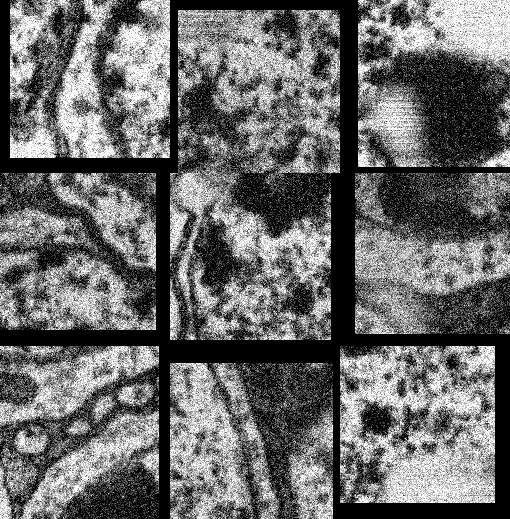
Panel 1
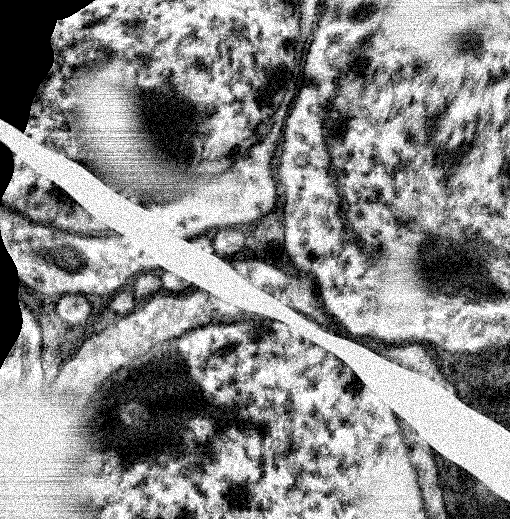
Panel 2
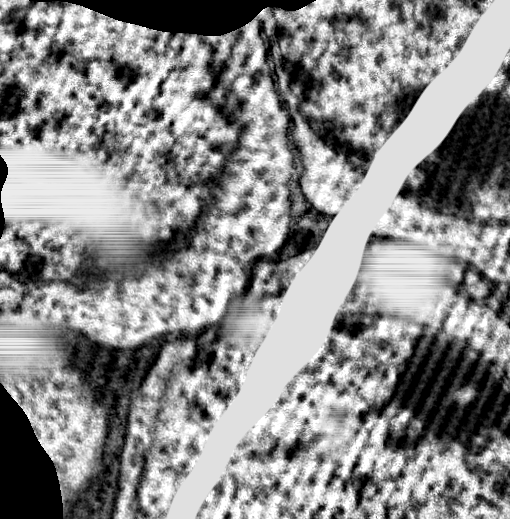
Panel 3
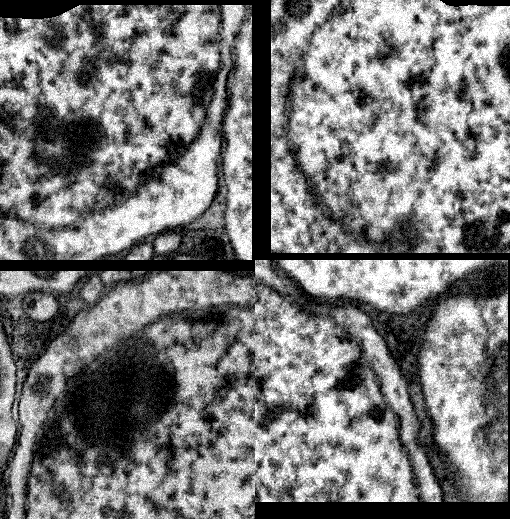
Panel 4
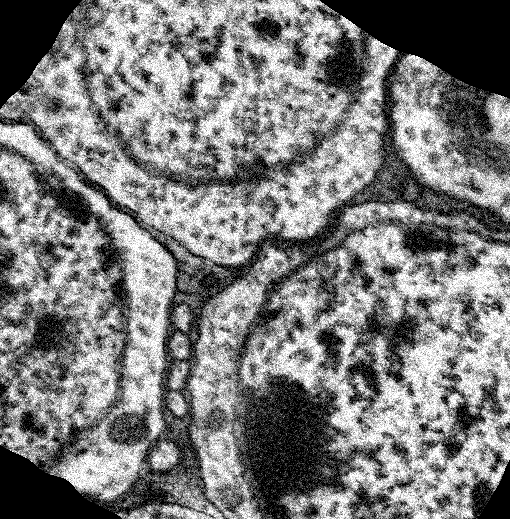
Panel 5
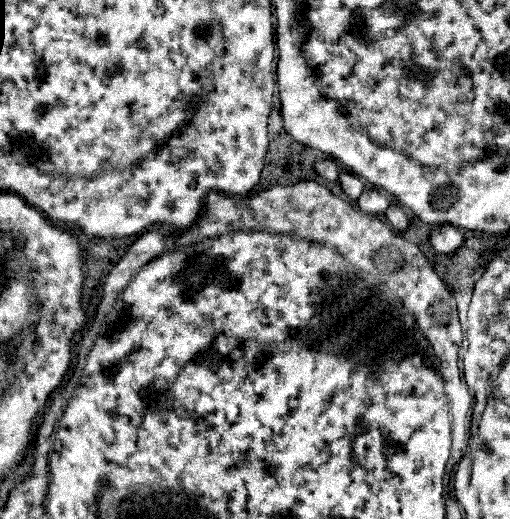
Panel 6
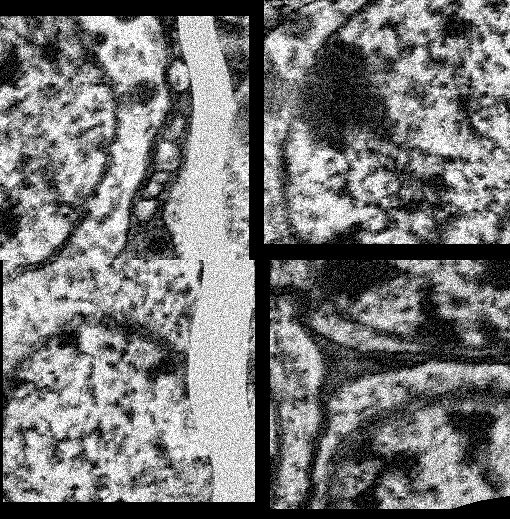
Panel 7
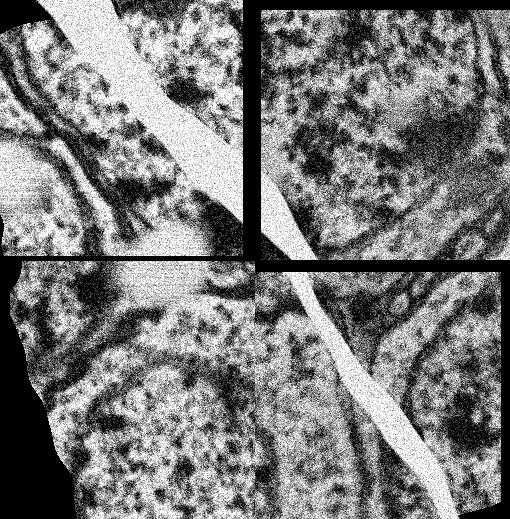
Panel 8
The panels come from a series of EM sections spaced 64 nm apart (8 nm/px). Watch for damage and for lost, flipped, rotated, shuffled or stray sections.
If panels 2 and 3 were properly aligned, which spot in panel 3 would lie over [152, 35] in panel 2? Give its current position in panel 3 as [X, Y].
[421, 29]

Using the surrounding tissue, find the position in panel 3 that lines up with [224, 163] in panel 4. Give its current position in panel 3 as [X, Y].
[286, 155]

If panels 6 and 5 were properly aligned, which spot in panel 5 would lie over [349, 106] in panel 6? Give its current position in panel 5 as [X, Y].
[114, 296]

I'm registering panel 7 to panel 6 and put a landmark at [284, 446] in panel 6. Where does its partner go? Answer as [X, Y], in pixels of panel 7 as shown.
[491, 131]

